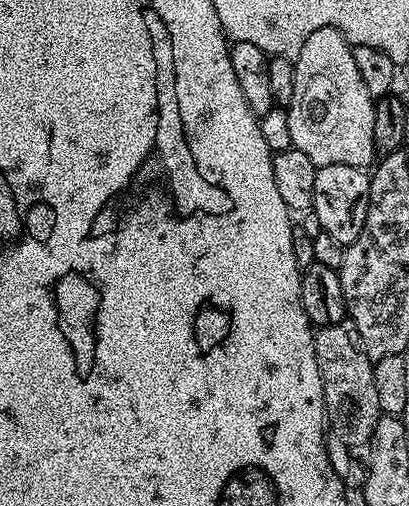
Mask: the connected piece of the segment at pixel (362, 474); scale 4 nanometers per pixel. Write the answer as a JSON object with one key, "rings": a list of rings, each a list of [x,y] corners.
{"rings":[[[348,318],[326,328],[317,328],[313,341],[323,378],[327,421],[325,445],[331,466],[346,489],[361,490],[364,489],[369,473],[375,422],[383,415],[379,406],[379,394],[375,390],[374,361],[370,360],[361,344],[359,330],[355,330],[352,320]]]}

